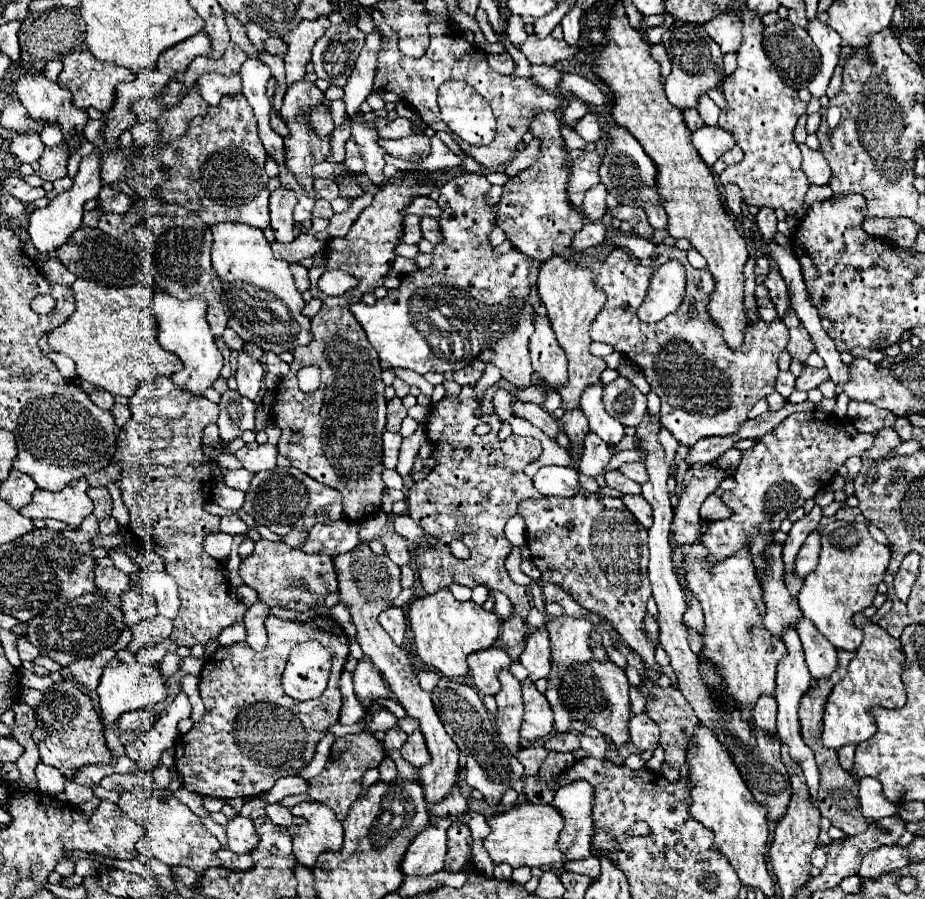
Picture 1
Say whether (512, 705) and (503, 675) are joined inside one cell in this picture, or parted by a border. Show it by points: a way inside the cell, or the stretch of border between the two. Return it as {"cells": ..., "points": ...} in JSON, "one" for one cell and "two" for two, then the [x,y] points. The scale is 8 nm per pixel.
{"cells":"one","points":[[510,690]]}

